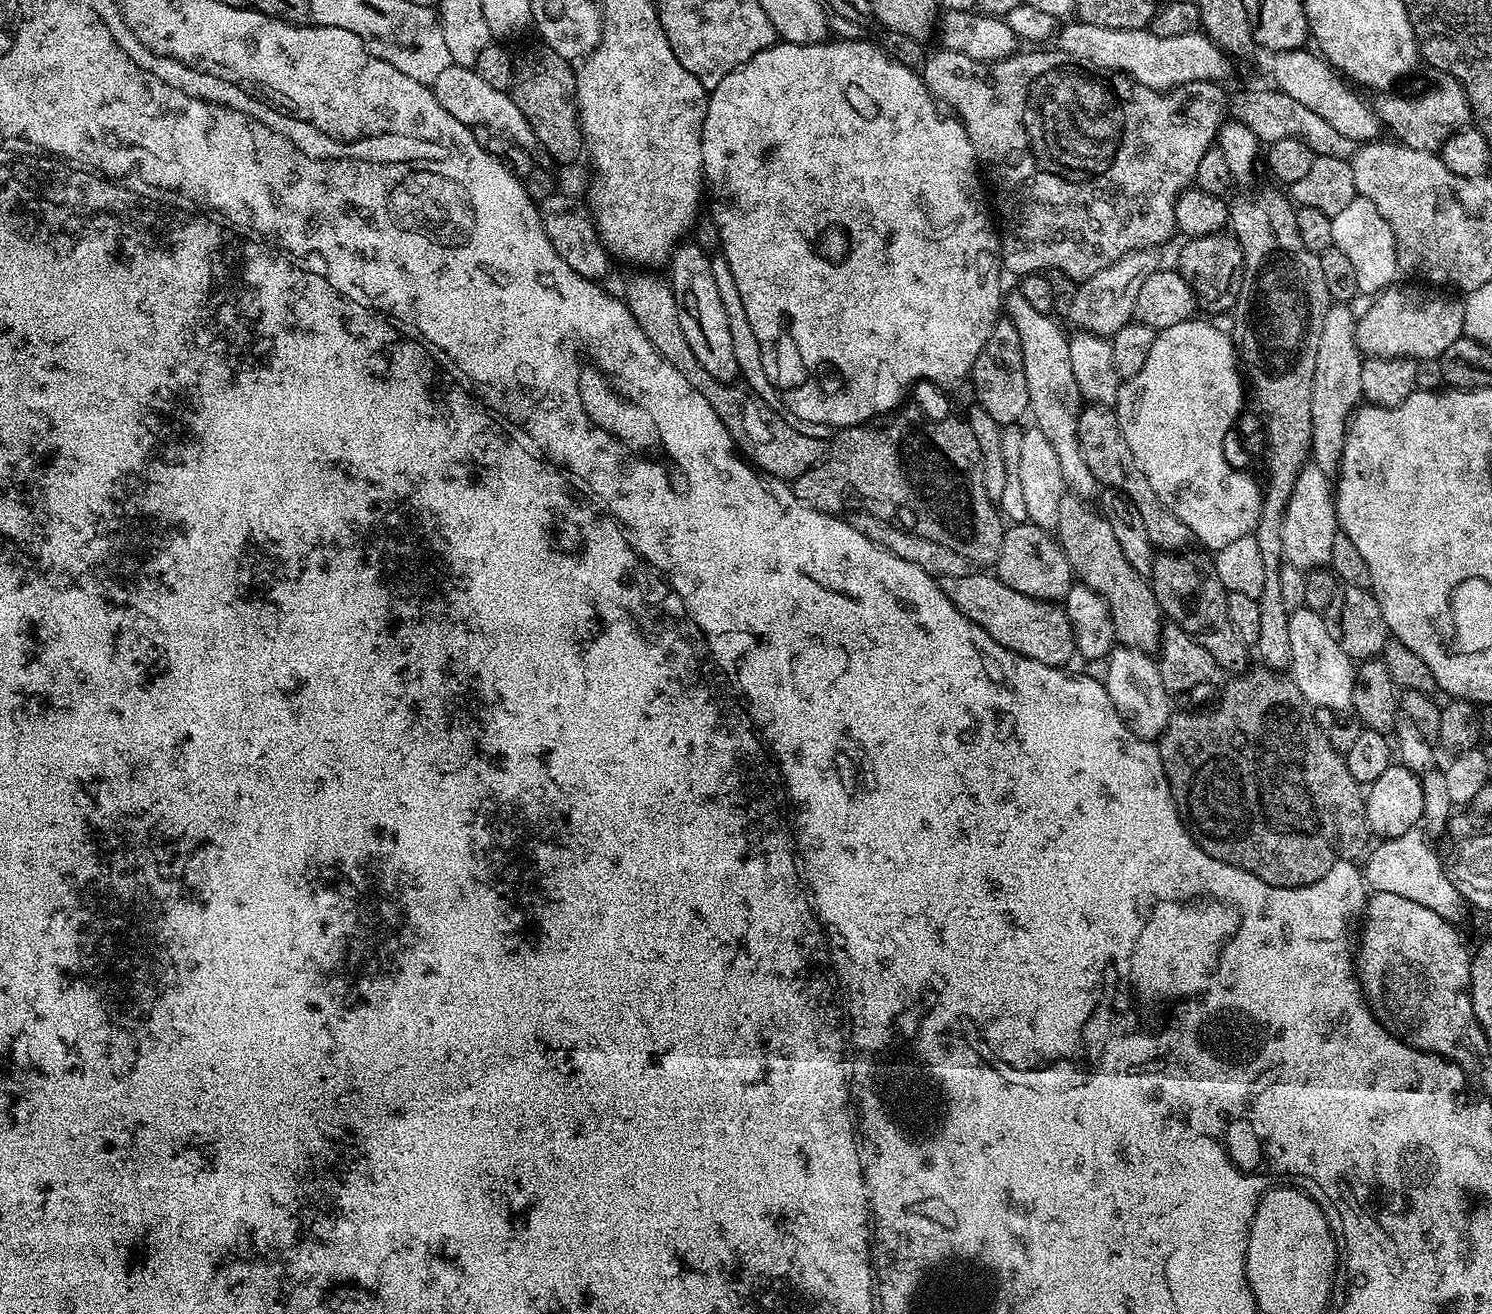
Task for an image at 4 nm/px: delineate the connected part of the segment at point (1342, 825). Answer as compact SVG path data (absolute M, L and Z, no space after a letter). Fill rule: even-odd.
M1252 666L1233 675L1229 680L1232 681L1228 685L1225 683L1219 689L1218 699L1211 706L1204 706L1199 710L1184 710L1188 712L1173 711L1172 716L1166 722L1166 730L1159 738L1158 747L1172 801L1176 803L1176 809L1182 822L1188 827L1188 833L1192 835L1194 842L1203 852L1210 854L1210 858L1218 862L1226 862L1230 866L1238 866L1262 878L1262 882L1270 882L1270 886L1282 886L1283 888L1310 886L1323 878L1326 870L1330 870L1330 866L1336 864L1338 853L1332 843L1335 842L1339 832L1362 832L1362 834L1368 832L1368 819L1364 805L1365 789L1356 781L1354 774L1350 774L1344 756L1335 752L1330 746L1327 731L1320 729L1315 722L1313 707L1302 694L1302 690L1298 690L1296 683L1283 671Z

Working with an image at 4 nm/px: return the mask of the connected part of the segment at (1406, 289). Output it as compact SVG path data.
M1420 282L1393 283L1375 297L1376 300L1356 322L1356 344L1365 357L1406 356L1410 360L1436 359L1464 331L1464 300L1455 300L1447 291Z

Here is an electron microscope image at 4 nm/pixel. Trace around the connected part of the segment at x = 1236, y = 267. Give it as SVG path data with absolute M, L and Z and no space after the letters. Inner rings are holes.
M1215 230L1208 236L1194 236L1183 242L1175 267L1192 288L1199 307L1208 312L1224 313L1235 308L1244 277L1244 255L1236 237L1227 231Z

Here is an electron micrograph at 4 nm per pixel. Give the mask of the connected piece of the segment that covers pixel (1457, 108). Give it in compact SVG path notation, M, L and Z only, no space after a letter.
M1451 78L1441 79L1441 84L1425 90L1421 96L1399 96L1396 90L1388 90L1377 100L1371 101L1372 111L1380 119L1381 125L1393 132L1395 139L1408 148L1417 148L1423 152L1439 153L1440 147L1459 128L1472 120L1472 106L1468 95L1460 83Z

